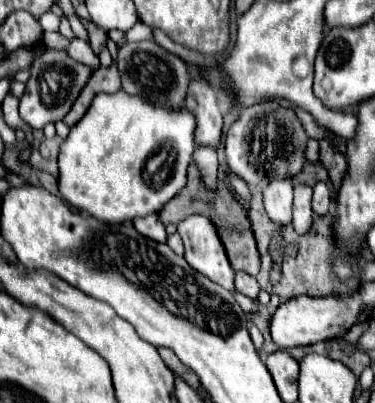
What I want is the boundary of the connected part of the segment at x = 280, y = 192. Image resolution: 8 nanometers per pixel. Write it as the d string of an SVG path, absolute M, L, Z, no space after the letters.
M275 180L275 184L267 184L263 188L263 202L267 216L277 226L289 226L291 224L291 210L293 210L293 184L287 184L287 180Z

